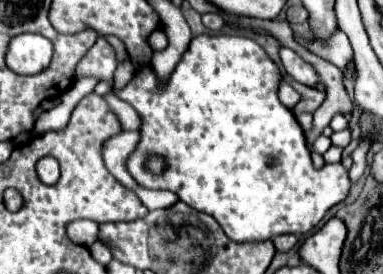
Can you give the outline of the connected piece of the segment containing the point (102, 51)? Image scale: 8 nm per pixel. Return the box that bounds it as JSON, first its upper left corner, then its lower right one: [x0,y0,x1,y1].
[77,38,117,80]

